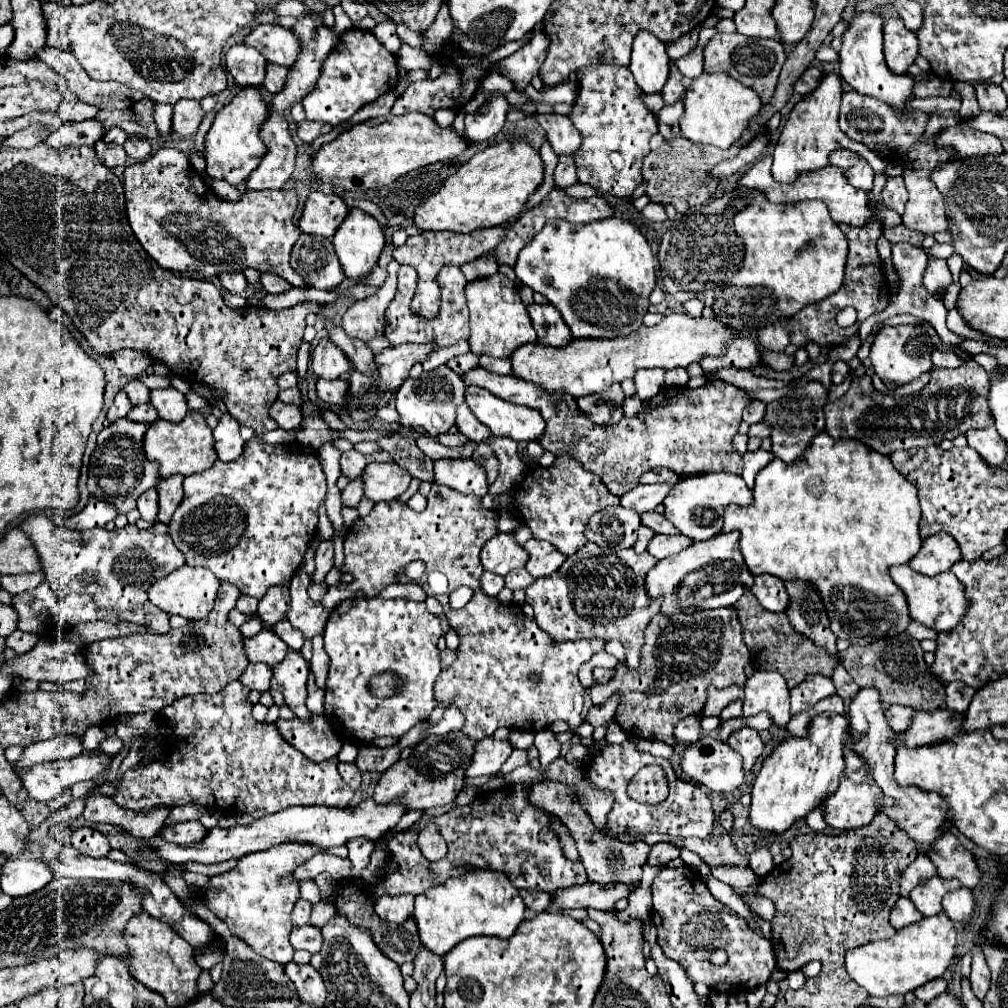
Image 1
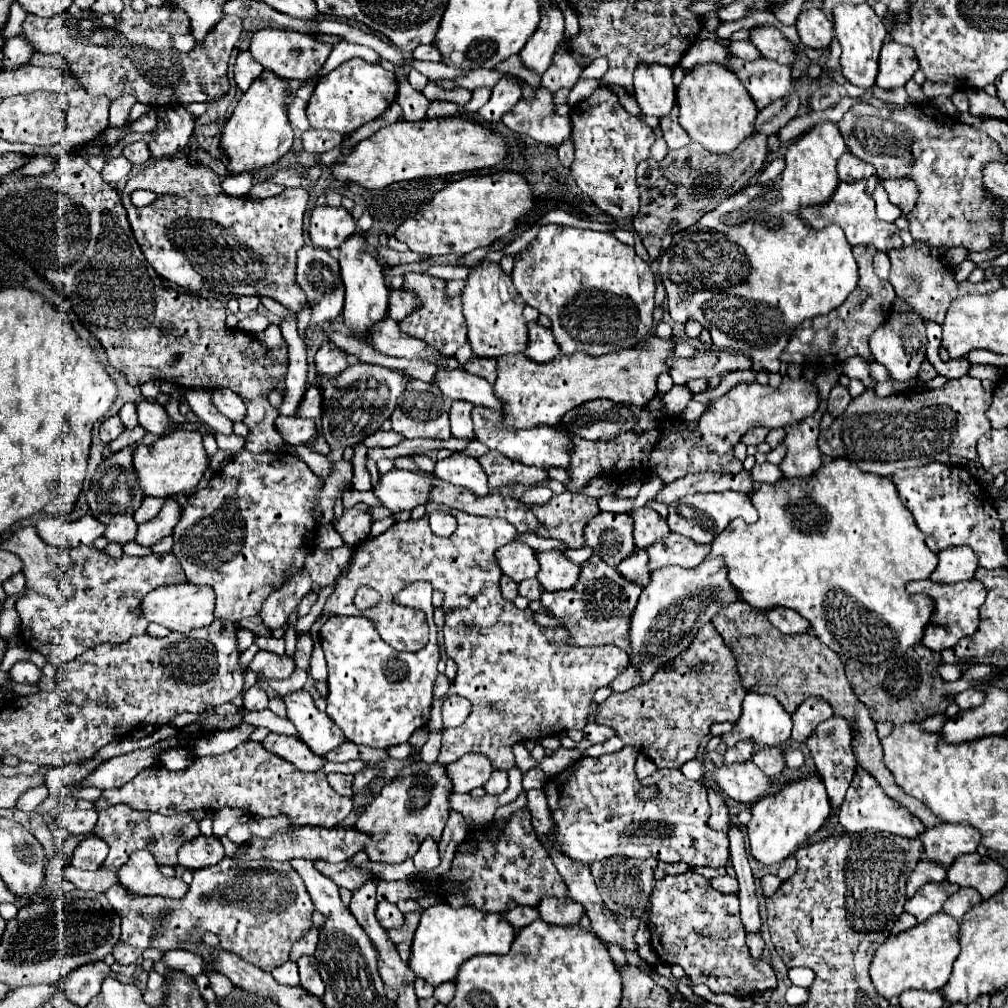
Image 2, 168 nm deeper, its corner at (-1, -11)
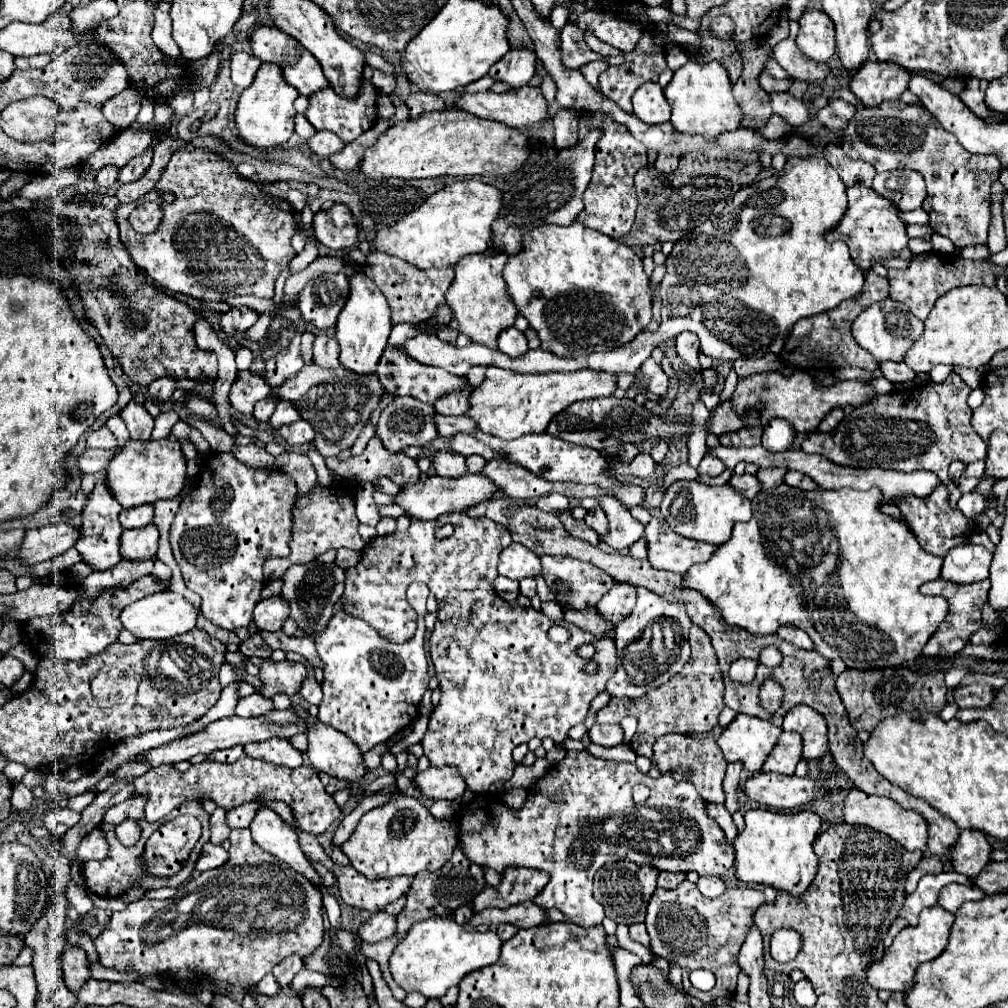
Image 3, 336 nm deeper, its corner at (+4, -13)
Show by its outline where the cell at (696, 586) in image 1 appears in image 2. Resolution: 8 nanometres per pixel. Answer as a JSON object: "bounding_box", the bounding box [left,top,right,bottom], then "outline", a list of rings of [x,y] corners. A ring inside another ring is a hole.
{"bounding_box":[610,558,738,692],"outline":[[[706,558],[696,568],[666,566],[650,576],[650,584],[642,590],[634,614],[630,616],[630,664],[628,668],[610,684],[614,692],[626,692],[634,686],[650,682],[650,678],[682,654],[696,630],[710,622],[718,606],[726,606],[738,600],[738,592],[726,580],[726,566],[722,558]]]}

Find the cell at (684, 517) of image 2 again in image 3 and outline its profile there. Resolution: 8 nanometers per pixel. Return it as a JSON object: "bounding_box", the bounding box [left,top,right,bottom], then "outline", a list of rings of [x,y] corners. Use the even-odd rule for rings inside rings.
{"bounding_box":[661,480,751,546],"outline":[[[681,480],[681,482],[671,484],[671,488],[667,490],[661,502],[661,514],[667,520],[669,528],[677,532],[679,536],[719,546],[731,536],[733,524],[751,520],[751,502],[745,500],[741,494],[737,494],[727,484],[725,486],[705,486],[695,480],[691,482]]]}

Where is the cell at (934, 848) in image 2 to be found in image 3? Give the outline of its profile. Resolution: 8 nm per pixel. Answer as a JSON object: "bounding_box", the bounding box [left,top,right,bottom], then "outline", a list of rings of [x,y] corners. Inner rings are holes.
{"bounding_box":[949,830,991,876],"outline":[[[961,830],[957,842],[949,848],[951,868],[965,876],[975,876],[989,862],[991,846],[983,832]]]}

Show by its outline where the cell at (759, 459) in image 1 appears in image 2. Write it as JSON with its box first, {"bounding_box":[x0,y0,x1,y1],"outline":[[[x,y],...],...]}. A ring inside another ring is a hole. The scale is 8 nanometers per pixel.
{"bounding_box":[752,462,782,490],"outline":[[[768,462],[756,464],[754,470],[752,470],[752,478],[754,478],[754,490],[758,490],[758,486],[764,484],[764,482],[766,484],[778,482],[782,478],[782,470],[778,466],[774,466],[774,464],[768,464]]]}

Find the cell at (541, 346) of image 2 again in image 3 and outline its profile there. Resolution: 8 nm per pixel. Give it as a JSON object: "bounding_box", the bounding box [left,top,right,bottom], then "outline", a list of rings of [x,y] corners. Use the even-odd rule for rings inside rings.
{"bounding_box":[499,326,529,356],"outline":[[[515,326],[513,328],[507,328],[499,336],[499,350],[503,354],[507,354],[507,356],[523,356],[525,352],[529,352],[525,334],[521,330],[517,330]]]}

